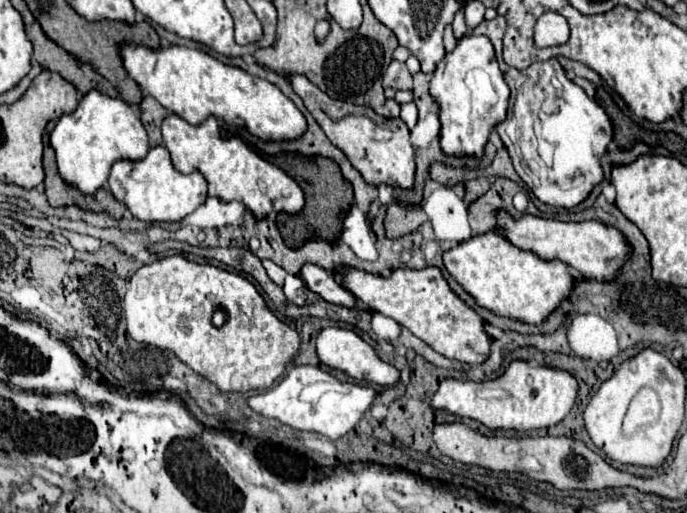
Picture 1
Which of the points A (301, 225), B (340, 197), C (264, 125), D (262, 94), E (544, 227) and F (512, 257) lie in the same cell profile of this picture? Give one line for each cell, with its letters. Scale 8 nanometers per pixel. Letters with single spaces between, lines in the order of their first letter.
A B
C D
E
F

